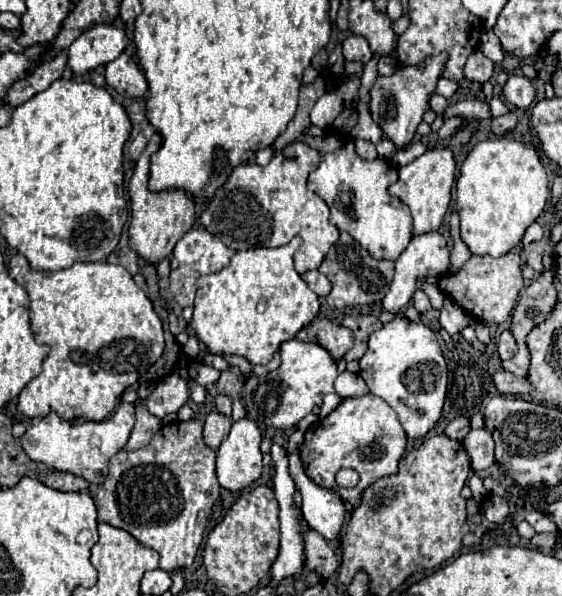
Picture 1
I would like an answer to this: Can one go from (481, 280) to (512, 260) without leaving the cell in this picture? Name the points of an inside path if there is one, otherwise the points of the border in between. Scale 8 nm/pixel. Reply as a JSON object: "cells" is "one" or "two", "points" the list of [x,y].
{"cells":"one","points":[[499,275]]}

